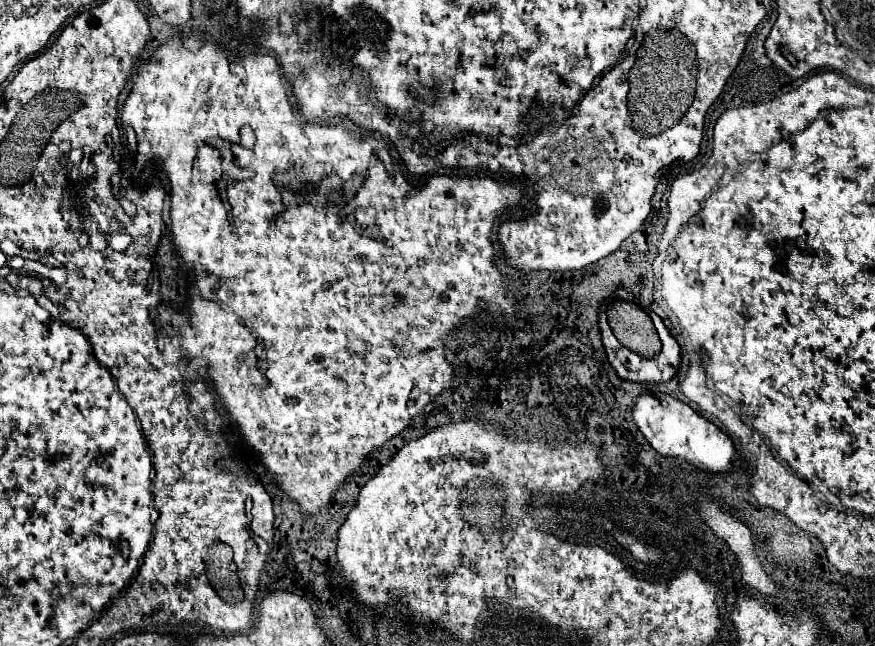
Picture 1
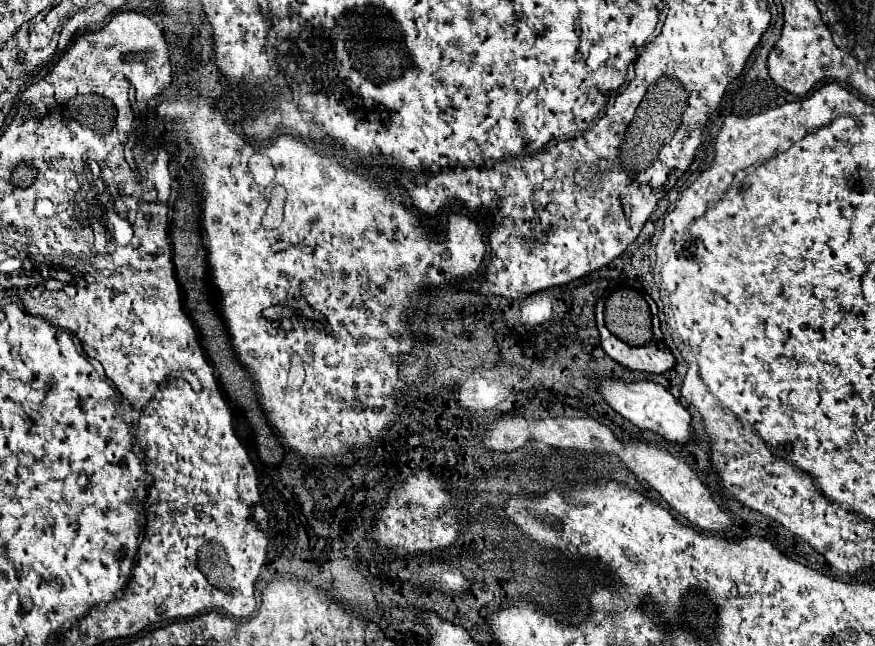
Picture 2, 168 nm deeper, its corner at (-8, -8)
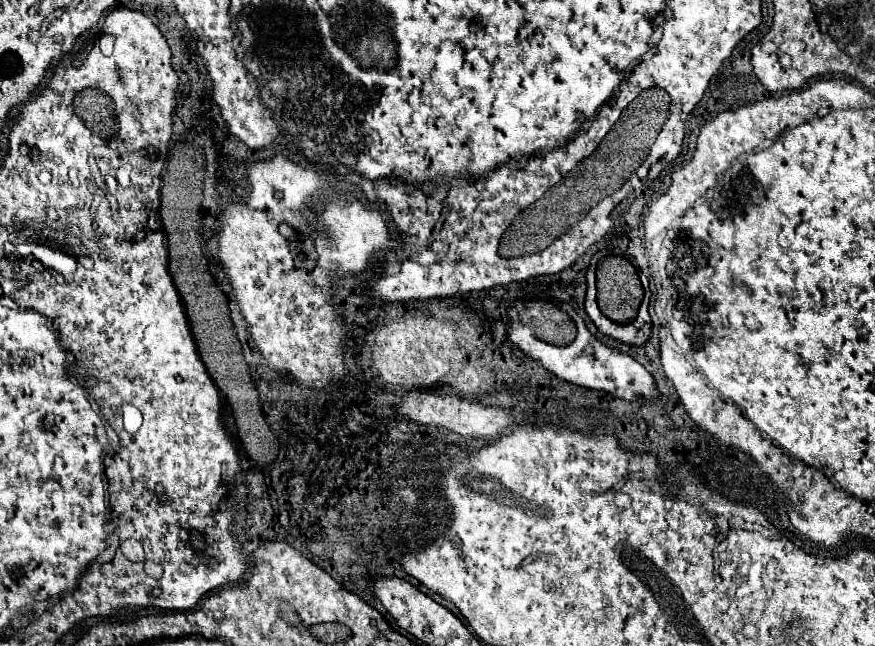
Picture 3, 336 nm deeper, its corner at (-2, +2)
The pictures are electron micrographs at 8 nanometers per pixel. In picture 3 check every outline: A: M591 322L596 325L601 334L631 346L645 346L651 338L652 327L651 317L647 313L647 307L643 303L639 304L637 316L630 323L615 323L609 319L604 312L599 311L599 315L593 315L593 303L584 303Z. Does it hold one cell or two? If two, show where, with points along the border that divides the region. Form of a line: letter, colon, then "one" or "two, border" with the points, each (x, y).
A: one

